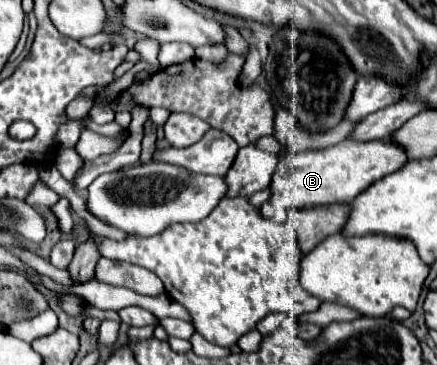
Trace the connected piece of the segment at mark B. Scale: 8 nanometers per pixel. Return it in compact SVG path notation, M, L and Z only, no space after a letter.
M392 138L382 140L342 140L330 148L322 150L304 150L298 154L286 154L278 162L278 170L272 178L270 204L276 212L284 214L288 208L304 208L304 206L320 206L320 204L350 204L362 190L366 190L372 182L384 178L400 170L408 162L408 156L398 142Z

